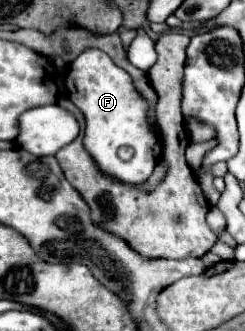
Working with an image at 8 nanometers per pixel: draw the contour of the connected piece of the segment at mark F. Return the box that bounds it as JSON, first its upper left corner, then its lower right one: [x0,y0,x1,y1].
[66,49,162,183]

